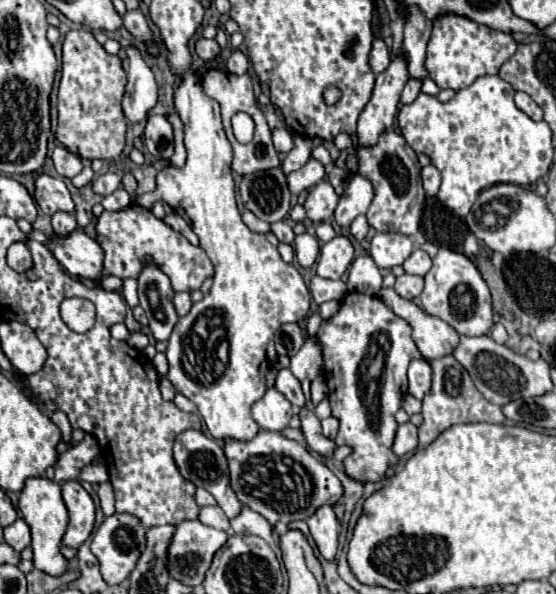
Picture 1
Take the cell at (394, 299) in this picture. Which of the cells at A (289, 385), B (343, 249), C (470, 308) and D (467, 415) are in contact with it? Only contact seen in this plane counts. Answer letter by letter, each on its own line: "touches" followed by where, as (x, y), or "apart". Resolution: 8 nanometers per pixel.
A: apart
B: apart
C: touches (439, 318)
D: touches (440, 356)

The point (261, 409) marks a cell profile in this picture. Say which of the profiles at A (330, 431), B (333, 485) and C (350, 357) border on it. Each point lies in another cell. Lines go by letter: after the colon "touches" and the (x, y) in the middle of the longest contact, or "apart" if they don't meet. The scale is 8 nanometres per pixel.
A: apart
B: touches (271, 430)
C: apart

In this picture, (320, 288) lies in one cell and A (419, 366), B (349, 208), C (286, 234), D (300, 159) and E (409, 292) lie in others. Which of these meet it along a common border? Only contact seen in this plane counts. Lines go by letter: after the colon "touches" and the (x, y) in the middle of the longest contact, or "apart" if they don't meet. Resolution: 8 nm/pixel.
A: apart
B: apart
C: apart
D: apart
E: apart

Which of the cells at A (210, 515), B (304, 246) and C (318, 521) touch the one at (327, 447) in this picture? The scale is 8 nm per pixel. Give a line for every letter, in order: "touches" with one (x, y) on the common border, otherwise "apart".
A: apart
B: apart
C: apart

